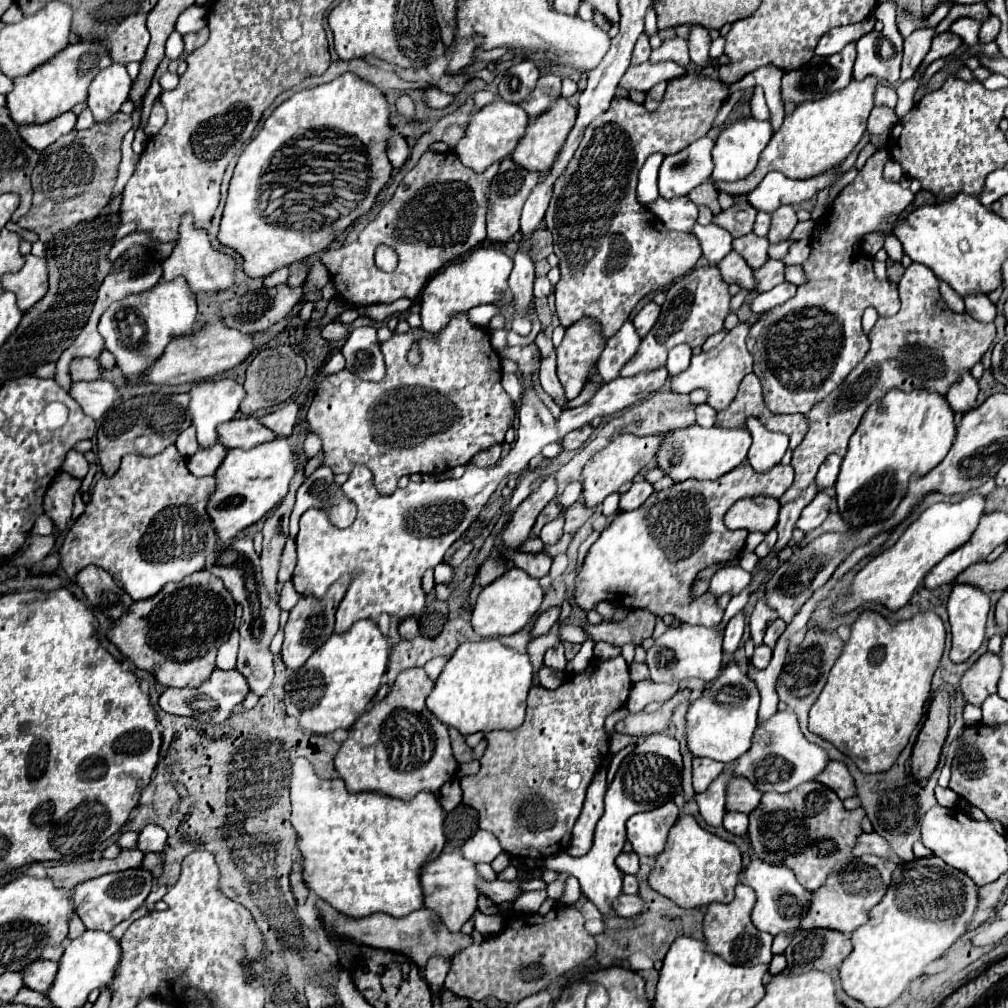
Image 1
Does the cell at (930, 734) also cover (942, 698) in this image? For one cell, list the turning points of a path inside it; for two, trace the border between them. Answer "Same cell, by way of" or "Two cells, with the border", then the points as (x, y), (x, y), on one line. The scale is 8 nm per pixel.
Same cell, by way of (935, 716)

